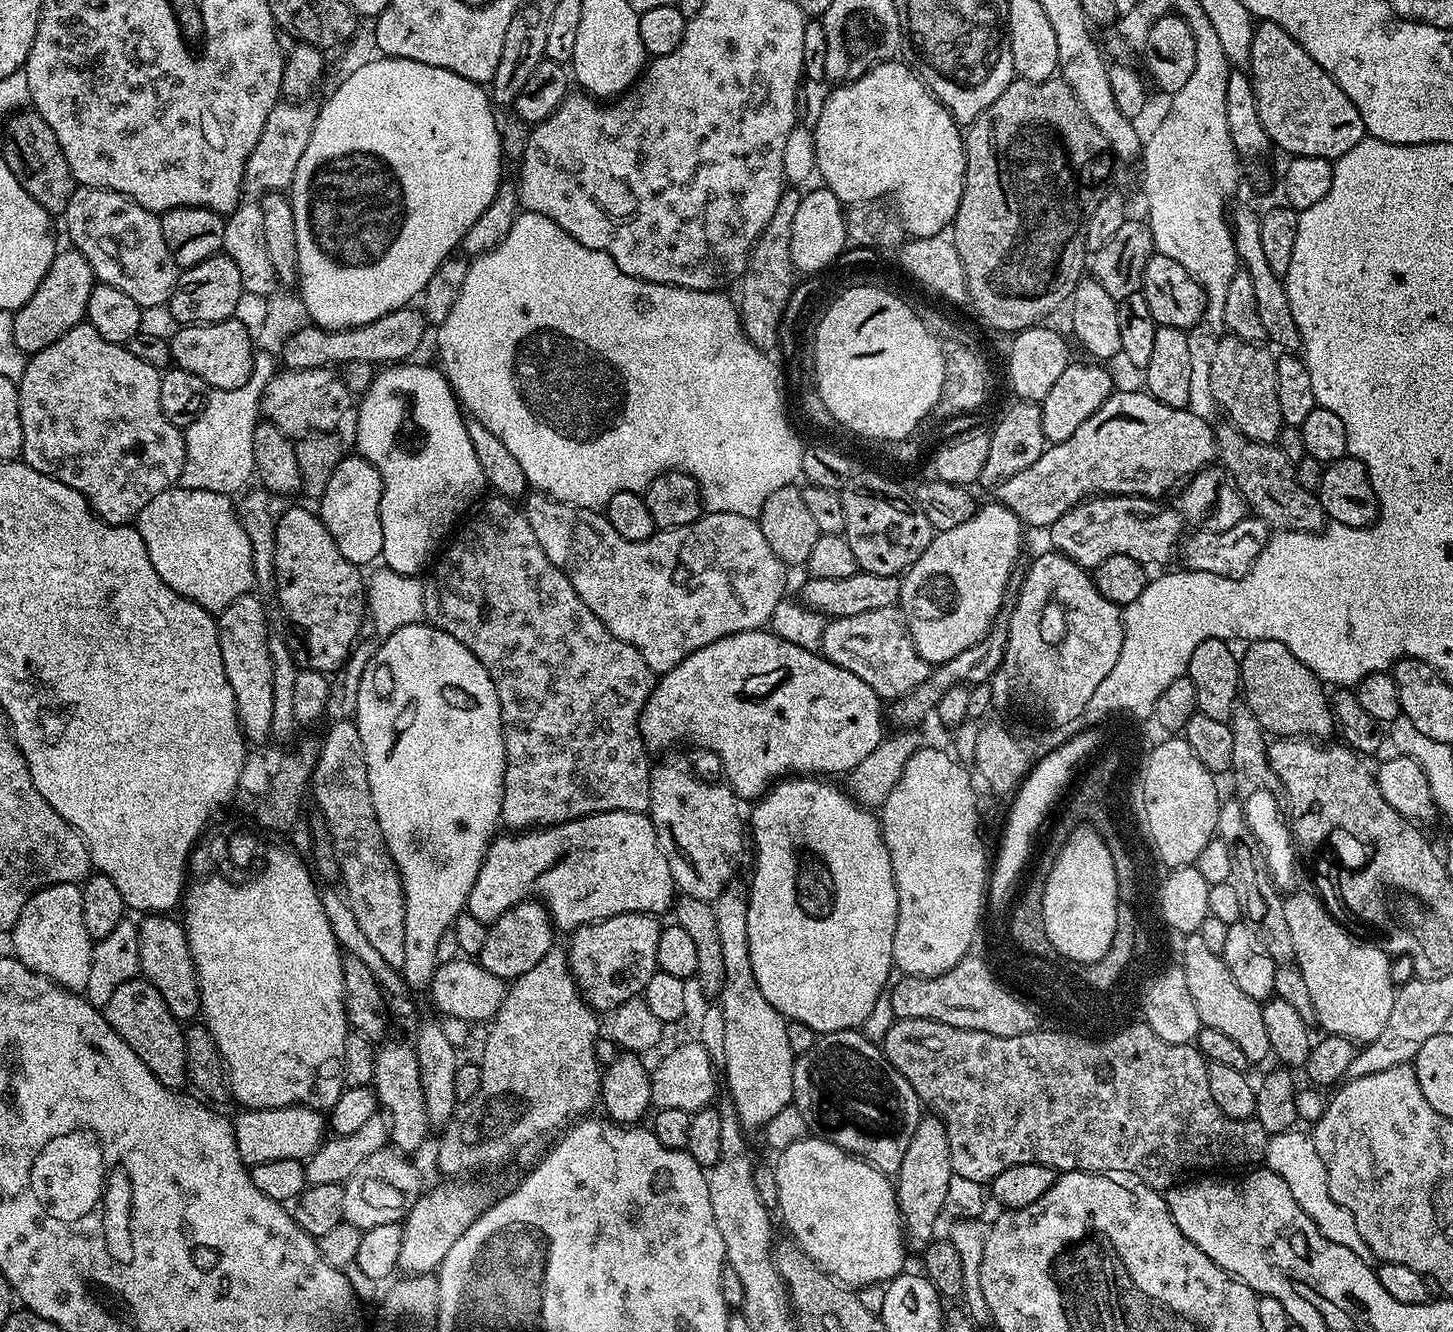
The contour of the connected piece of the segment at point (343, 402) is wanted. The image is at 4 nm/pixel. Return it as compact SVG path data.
M331 367L310 370L277 371L266 386L260 400L259 415L278 430L293 438L301 438L318 432L339 429L340 419L348 412L350 391Z

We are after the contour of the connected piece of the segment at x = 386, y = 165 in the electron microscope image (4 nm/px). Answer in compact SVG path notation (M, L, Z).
M379 58L380 60L372 60L369 64L360 64L332 93L328 96L328 101L323 105L319 105L316 113L316 121L314 122L314 130L310 134L310 142L306 142L306 150L302 154L301 160L298 162L298 170L294 170L294 178L290 189L290 199L292 201L292 209L294 210L294 235L298 238L298 297L304 303L308 311L309 321L317 328L357 328L363 324L374 322L378 318L382 318L382 314L390 314L394 310L411 305L412 300L421 295L426 286L426 282L430 282L430 277L434 275L434 270L438 270L438 266L442 261L449 259L453 255L452 252L461 247L464 235L470 230L470 226L474 226L474 222L478 222L478 218L486 210L486 206L490 206L490 202L494 202L496 192L500 189L502 177L500 177L500 162L502 163L502 155L500 151L500 125L498 116L492 113L494 109L493 101L490 99L489 93L485 91L481 85L470 82L466 78L462 78L458 74L454 74L450 70L442 70L438 66L426 66L422 62L414 62L413 60L394 60L391 58Z

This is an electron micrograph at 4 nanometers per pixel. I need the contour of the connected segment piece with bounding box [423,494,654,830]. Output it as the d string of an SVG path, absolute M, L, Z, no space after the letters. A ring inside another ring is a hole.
M499 494L490 496L455 529L454 535L447 541L448 549L446 544L439 553L440 561L438 556L431 565L432 573L430 568L427 573L428 580L423 581L424 614L427 623L450 634L450 638L458 638L458 642L462 642L462 646L466 646L466 650L470 650L470 654L474 654L474 658L482 662L486 674L490 674L494 682L494 690L500 699L500 717L504 723L504 793L500 807L503 827L508 827L505 828L508 830L531 830L550 824L565 824L568 820L592 816L596 812L647 813L652 807L652 777L650 763L648 764L650 756L644 747L644 739L640 737L640 715L652 692L653 670L634 646L610 634L610 630L600 621L598 614L594 614L594 610L590 610L590 606L586 606L586 602L578 598L578 590L570 586L570 578L566 578L566 574L562 574L562 570L558 570L558 566L554 566L554 562L546 558L546 550L542 550L538 538L534 538L534 530L524 517L523 511L517 505L515 508L512 505L515 503L511 499Z

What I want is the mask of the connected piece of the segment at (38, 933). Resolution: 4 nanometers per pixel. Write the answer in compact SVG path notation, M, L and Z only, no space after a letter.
M49 884L47 888L33 891L26 906L22 906L22 914L18 914L10 939L16 959L30 970L70 992L80 994L87 989L94 941L83 926L80 884Z

